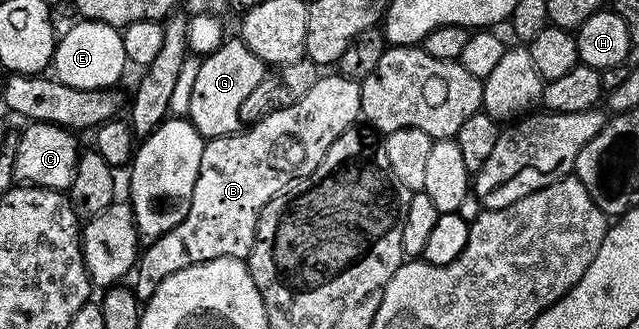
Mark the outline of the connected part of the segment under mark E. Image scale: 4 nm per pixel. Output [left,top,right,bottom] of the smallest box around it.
[52,19,127,90]

